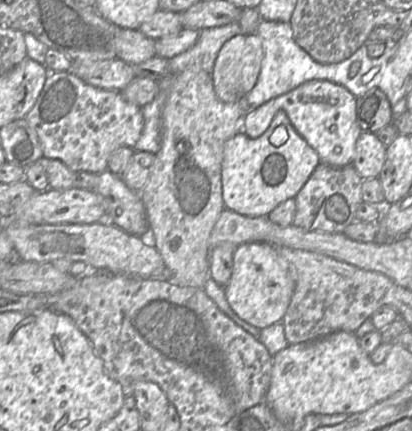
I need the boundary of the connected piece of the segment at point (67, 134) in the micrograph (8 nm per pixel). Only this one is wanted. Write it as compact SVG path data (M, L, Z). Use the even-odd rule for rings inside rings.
M68 71L50 72L34 106L24 117L35 130L43 156L58 159L71 171L100 174L108 169L108 159L119 147L133 148L144 128L141 107L125 100L120 91L104 90L82 81Z

